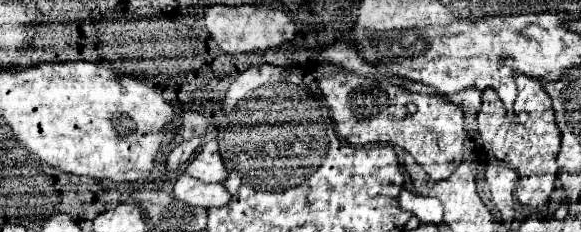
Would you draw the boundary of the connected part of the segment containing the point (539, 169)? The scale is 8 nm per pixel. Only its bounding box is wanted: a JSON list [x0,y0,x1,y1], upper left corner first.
[477,73,559,207]

